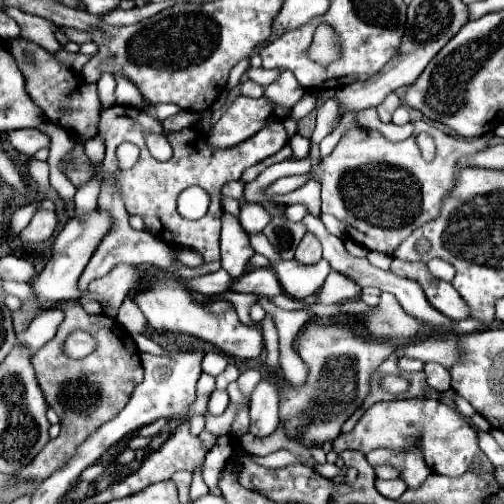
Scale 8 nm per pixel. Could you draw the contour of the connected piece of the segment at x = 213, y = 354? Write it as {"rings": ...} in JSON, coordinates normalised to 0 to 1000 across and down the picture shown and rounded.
{"rings":[[[417,696],[405,704],[405,716],[401,716],[401,736],[413,740],[413,744],[425,744],[433,748],[444,732],[448,732],[452,716],[448,716],[448,704],[437,700],[437,696]]]}

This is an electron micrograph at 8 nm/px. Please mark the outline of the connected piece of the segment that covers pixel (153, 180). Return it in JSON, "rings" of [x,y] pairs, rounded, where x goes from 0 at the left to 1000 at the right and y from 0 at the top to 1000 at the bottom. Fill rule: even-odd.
{"rings":[[[242,212],[242,224],[230,228],[226,252],[230,252],[230,288],[210,292],[210,312],[206,312],[206,323],[202,323],[202,347],[206,351],[214,351],[218,343],[234,339],[230,292],[238,284],[258,280],[258,284],[274,288],[274,296],[278,296],[278,312],[274,312],[270,327],[262,335],[242,339],[234,347],[234,363],[242,371],[242,395],[246,395],[250,419],[258,427],[278,427],[286,435],[286,442],[290,442],[290,458],[298,458],[313,474],[329,478],[333,486],[389,494],[397,506],[405,506],[409,522],[437,514],[437,490],[433,490],[437,431],[440,431],[437,375],[452,359],[476,355],[480,343],[492,331],[500,331],[500,327],[516,323],[520,315],[544,308],[548,300],[556,300],[571,284],[571,264],[567,264],[567,256],[563,256],[563,248],[556,240],[540,240],[516,264],[508,264],[504,272],[496,272],[492,280],[484,280],[484,284],[476,284],[476,288],[468,288],[460,296],[444,296],[444,300],[421,296],[413,288],[409,272],[397,268],[397,264],[389,264],[385,256],[361,256],[353,264],[329,264],[329,276],[337,280],[337,288],[345,296],[345,312],[337,319],[317,323],[317,319],[310,319],[298,308],[298,300],[290,292],[286,268],[294,260],[325,268],[325,256],[290,220],[278,220],[270,212]],[[377,367],[393,367],[393,371],[401,371],[401,375],[409,375],[417,383],[417,415],[393,438],[373,438],[373,435],[365,435],[349,419],[349,395],[353,395],[357,379],[365,379]]]}

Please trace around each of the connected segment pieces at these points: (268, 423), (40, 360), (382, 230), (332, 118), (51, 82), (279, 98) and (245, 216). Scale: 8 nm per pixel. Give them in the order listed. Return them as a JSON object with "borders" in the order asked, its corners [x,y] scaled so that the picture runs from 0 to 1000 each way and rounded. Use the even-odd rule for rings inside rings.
{"borders":[[[[520,752],[496,792],[496,859],[504,867],[532,867],[548,855],[552,831],[552,772],[540,752]]],[[[147,601],[119,605],[115,613],[123,613],[131,629],[115,649],[111,669],[67,700],[63,724],[71,732],[71,748],[87,776],[91,800],[123,831],[123,855],[111,871],[95,875],[95,883],[71,903],[71,911],[56,927],[32,938],[40,950],[63,950],[71,958],[87,954],[87,946],[103,942],[103,935],[115,935],[151,899],[151,887],[159,887],[159,879],[175,871],[175,863],[183,863],[202,839],[226,831],[230,819],[238,819],[250,808],[266,768],[286,748],[274,688],[266,685],[262,665],[246,657],[246,649],[230,633],[214,625],[179,625],[167,617],[163,605]],[[151,649],[171,649],[171,657],[179,657],[194,677],[190,696],[155,716],[135,712],[123,700],[123,685],[139,665],[139,653]]],[[[841,240],[821,244],[829,264],[849,264],[865,284],[865,312],[857,319],[841,319],[817,268],[806,280],[778,284],[762,276],[750,260],[726,252],[702,252],[683,264],[667,296],[635,315],[635,327],[619,335],[615,347],[563,351],[540,363],[528,383],[575,383],[579,371],[595,371],[603,355],[631,355],[639,363],[639,423],[655,423],[683,438],[690,450],[718,458],[750,482],[766,482],[770,502],[782,498],[821,454],[841,442],[865,435],[873,427],[873,403],[881,387],[897,379],[901,355],[913,339],[909,315],[921,308],[940,308],[968,292],[980,264],[964,264],[960,272],[925,280],[901,268],[889,268]]],[[[663,196],[643,200],[639,212],[631,212],[631,236],[627,236],[627,256],[619,264],[619,284],[635,284],[647,268],[663,260],[671,244],[671,204]]],[[[24,77],[24,81],[16,81],[16,93],[28,105],[28,113],[36,117],[36,129],[52,153],[52,165],[56,165],[52,173],[56,173],[60,192],[75,204],[75,212],[83,212],[87,228],[103,244],[131,256],[151,276],[187,272],[194,264],[194,240],[198,240],[198,196],[190,185],[190,169],[171,165],[147,141],[119,133],[119,125],[107,117],[103,105],[95,105],[91,97],[83,97],[79,89],[63,85],[63,81]],[[48,105],[60,105],[63,113],[56,117],[56,109],[52,109],[52,121],[48,121],[48,113],[44,113]]],[[[556,137],[556,153],[524,177],[524,188],[528,188],[528,196],[540,196],[540,204],[548,204],[548,208],[556,208],[563,216],[579,216],[587,208],[587,200],[603,188],[603,177],[591,169],[579,141]]],[[[484,403],[476,411],[476,435],[488,462],[516,462],[536,442],[536,423],[512,403]]]]}

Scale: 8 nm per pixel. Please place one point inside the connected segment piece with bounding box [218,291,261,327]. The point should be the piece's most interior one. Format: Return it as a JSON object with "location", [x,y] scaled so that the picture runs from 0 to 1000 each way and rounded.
{"location":[482,597]}

